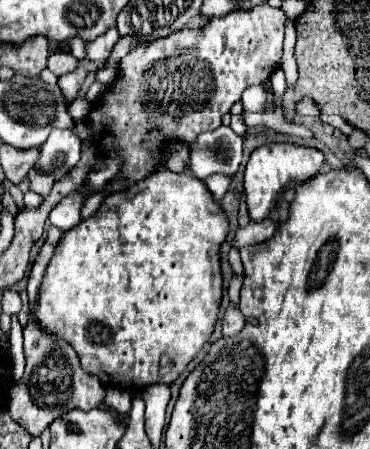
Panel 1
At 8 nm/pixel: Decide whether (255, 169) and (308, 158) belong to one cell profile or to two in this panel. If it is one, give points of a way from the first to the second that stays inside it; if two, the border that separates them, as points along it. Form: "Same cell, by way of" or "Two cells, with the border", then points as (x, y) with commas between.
Same cell, by way of (288, 165)

